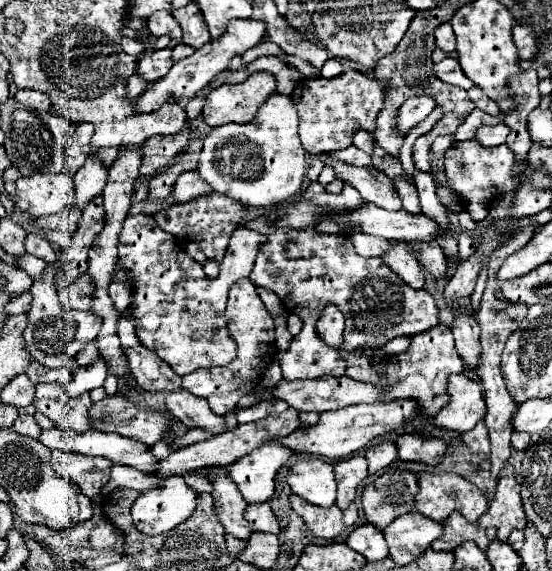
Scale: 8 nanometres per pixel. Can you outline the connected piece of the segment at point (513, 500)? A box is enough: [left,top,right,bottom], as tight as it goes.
[477,475,527,541]

